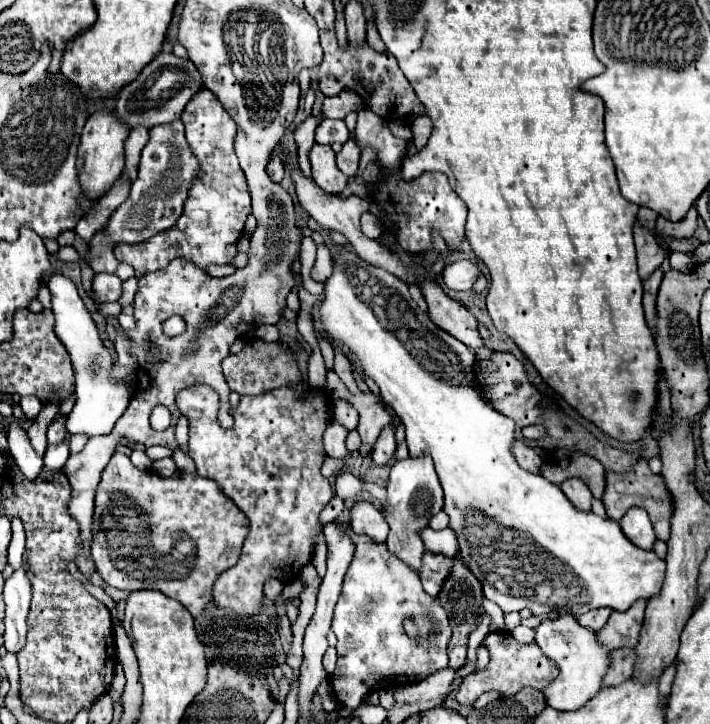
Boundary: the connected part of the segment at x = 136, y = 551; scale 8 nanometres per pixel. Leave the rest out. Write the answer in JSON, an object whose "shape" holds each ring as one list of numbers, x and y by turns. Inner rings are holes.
{"shape":[[115,452,101,474,101,482,95,496,93,514,93,558,105,584,123,592,135,592,143,588,159,590,169,598,179,600,185,608,199,616,211,602,213,584,221,572,233,568,241,556,243,540,249,534,249,520,229,500,219,486,199,474,177,472,171,478,157,476,151,470,139,470,131,464,129,456],[113,498,127,498,135,504,135,510,117,510]]}

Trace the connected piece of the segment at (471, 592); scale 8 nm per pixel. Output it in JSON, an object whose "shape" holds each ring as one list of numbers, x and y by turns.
{"shape":[[455,560,453,572,451,572,451,576,447,578,447,582,441,590,439,600,447,608,449,620,451,620,451,626,453,626,453,636,451,636,451,642,449,642,449,648,447,648,449,650,449,666,459,670,465,664,465,658,467,658,469,634,477,628,477,624,481,622,481,616,483,616,483,590,481,590,479,580,473,576,473,572,465,564]]}

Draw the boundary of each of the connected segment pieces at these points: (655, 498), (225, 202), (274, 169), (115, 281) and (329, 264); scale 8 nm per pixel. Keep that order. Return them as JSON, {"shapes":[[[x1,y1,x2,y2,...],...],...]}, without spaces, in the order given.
{"shapes":[[[639,460,629,472,623,474,615,474,615,472,607,472,605,474,605,492,603,492,603,504,607,510,607,516,613,520,621,520,621,516,631,508,631,506,643,506,653,522,655,534,661,540,669,540,669,518,673,514,673,504,671,504,671,496,665,488,665,482,661,476,653,474,647,466,647,460]],[[201,88,201,92,197,92,197,96,193,96,193,100,185,106,181,120,185,124,187,144,191,146,191,152,197,154,197,162,201,164,201,176,193,180,189,200,185,200,185,212,181,214,181,220,169,228,169,232,159,232,153,240,143,240,141,244,117,244,117,260,133,266,135,278,165,268,173,258,185,258,201,268,207,264,231,264,237,254,237,242,245,220,251,214,247,180,233,148,237,134,233,118,213,96,213,92]],[[273,154,273,158,269,160,269,164,267,164,267,174,271,176,273,182,281,182,281,180,283,180,285,168,283,168,283,162,279,160,277,154]],[[95,274,93,278,93,294,101,303,117,302,122,294,123,281,115,274]],[[319,246,317,248,317,260,315,260,315,266,311,270,311,278,315,282,325,282,333,272,333,258,331,258,331,252,325,248,325,246]]]}

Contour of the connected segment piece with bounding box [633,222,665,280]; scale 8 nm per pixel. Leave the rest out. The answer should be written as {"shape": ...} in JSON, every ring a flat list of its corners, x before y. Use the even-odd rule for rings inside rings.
{"shape":[[637,222,633,226,633,236,635,236,635,246,637,246,639,276,641,280,645,280,647,276,651,276,655,268,661,266,661,262,665,260,665,250,657,244,653,232,649,232,647,228,641,228,641,224]]}

